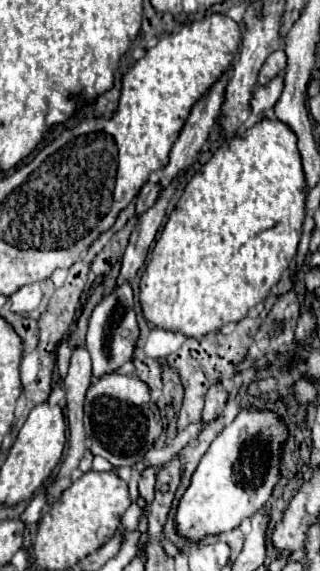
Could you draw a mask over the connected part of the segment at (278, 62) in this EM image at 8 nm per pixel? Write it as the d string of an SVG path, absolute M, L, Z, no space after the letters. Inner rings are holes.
M275 51L269 55L269 59L265 61L265 65L261 67L259 71L259 79L257 79L257 85L265 85L267 81L271 81L273 77L277 77L279 73L283 73L287 67L287 55L285 51Z

